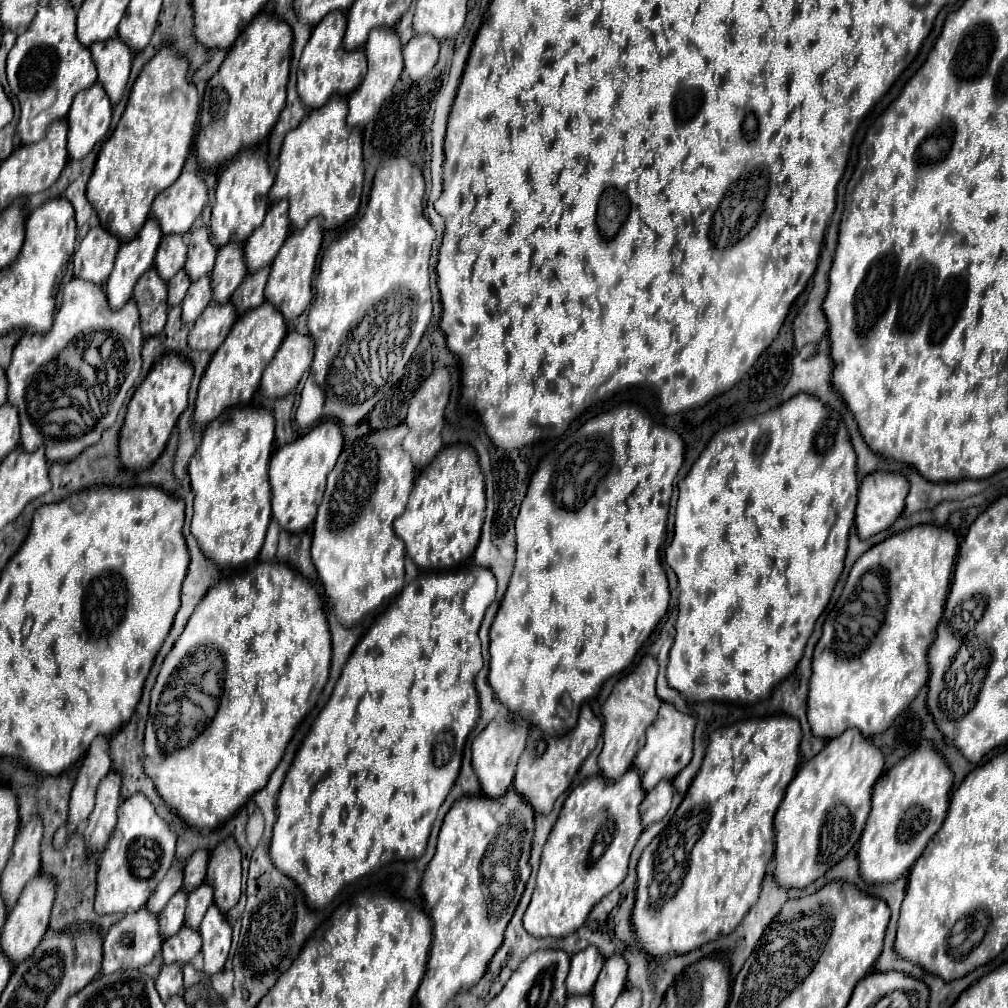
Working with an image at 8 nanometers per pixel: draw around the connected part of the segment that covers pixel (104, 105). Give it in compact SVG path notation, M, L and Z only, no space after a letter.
M99 83L81 91L67 115L69 159L83 159L105 137L111 123L111 101Z

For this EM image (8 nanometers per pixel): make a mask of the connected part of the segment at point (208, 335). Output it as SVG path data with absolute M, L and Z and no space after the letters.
M215 301L209 303L189 331L189 347L195 351L215 353L215 349L219 349L219 345L231 331L235 319L237 313L231 303L227 305L219 305Z

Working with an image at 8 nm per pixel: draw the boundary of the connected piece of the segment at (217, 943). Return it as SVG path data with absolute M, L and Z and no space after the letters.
M215 905L207 909L199 933L203 935L203 973L215 975L223 969L231 947L231 927Z

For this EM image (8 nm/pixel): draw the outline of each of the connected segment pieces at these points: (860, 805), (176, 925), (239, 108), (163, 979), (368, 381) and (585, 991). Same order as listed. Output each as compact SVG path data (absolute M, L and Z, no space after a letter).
M851 727L843 735L831 739L821 753L805 761L795 779L789 783L785 799L775 815L775 881L783 889L807 887L815 879L823 877L833 865L837 865L859 841L863 825L871 807L871 789L883 773L883 753L869 743L859 729Z
M177 891L173 895L173 899L167 903L167 907L159 913L159 931L161 931L163 939L175 935L183 927L185 905L187 905L187 895Z
M257 15L239 35L223 65L207 83L195 133L195 153L203 169L221 167L239 151L257 147L271 133L285 107L289 61L291 29L287 29L287 25L275 15Z
M179 963L175 965L163 965L161 973L157 977L157 991L163 997L163 1001L169 1001L173 995L181 995L183 991L183 973Z
M407 157L383 161L375 173L365 215L351 231L325 249L315 281L317 291L307 317L309 335L315 341L315 359L297 407L299 427L311 427L323 417L337 417L345 425L357 425L367 419L385 391L401 379L407 361L431 321L429 253L435 231L423 215L423 195L423 173L413 161Z
M587 947L571 957L571 971L567 975L565 987L569 995L589 995L605 959L597 947Z

